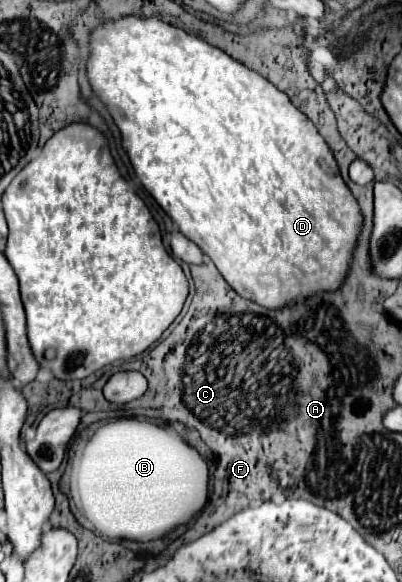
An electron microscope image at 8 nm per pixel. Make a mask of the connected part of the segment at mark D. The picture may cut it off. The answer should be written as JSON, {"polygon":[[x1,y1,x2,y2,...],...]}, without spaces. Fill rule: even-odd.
{"polygon":[[119,18,117,22,101,22,89,34,89,58,87,58,87,80,91,90,103,102,113,122,121,132,121,144,127,152,133,170,145,190,157,200,157,204,173,218,179,232,193,240,217,266,227,284,243,298,253,300,265,308,287,306,301,296,311,296,313,292,333,290,341,286,345,272,349,268,351,250,361,230,361,210,349,188,345,186,337,162,305,114,301,114,269,80,249,70,241,62,233,60,223,50,207,44,205,40,187,34,183,28,161,22,159,18]]}

